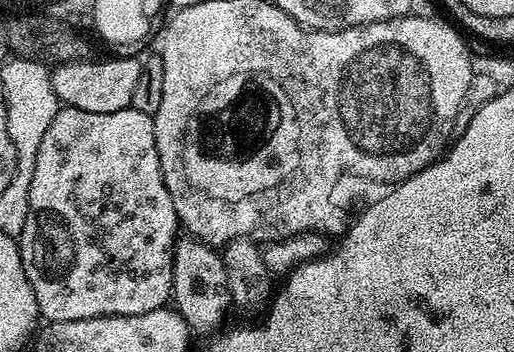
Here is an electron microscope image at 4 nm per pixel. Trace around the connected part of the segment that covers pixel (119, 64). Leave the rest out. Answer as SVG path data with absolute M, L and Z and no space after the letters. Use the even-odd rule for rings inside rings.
M122 54L119 60L94 60L95 58L90 58L76 60L73 64L57 65L50 74L52 90L56 90L59 101L68 108L88 110L92 114L112 114L112 110L124 110L130 107L132 90L136 87L142 65L142 60L139 57L130 55L134 54Z

